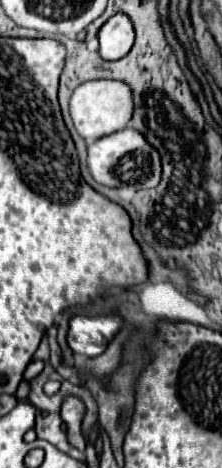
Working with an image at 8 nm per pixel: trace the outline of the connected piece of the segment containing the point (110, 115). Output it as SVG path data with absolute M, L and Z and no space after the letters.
M89 80L81 84L71 96L71 118L77 132L85 140L103 138L117 130L123 130L131 122L131 88L121 80Z

